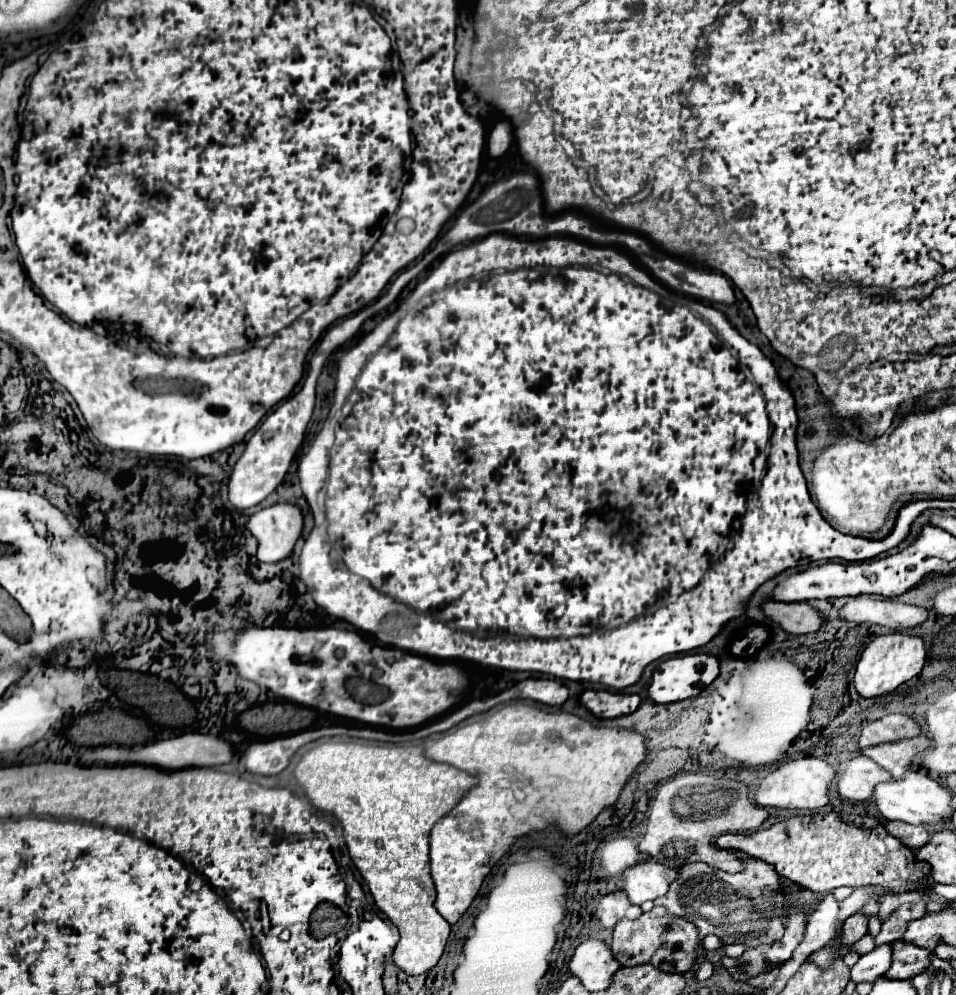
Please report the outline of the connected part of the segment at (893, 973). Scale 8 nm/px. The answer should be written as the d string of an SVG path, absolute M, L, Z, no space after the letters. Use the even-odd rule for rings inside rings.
M894 941L890 945L892 945L892 965L888 973L884 973L884 977L908 979L928 967L928 957L930 957L928 949L922 949L904 941Z

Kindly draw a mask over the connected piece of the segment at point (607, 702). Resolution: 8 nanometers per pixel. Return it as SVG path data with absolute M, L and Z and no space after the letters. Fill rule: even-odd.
M584 691L580 695L580 703L598 719L612 719L622 717L638 709L640 697L638 695L618 695L608 691Z

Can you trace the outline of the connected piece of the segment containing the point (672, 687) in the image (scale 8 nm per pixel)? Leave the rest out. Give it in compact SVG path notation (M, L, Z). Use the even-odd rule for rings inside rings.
M696 653L696 655L666 659L652 673L652 681L646 689L648 701L664 705L664 703L676 703L676 701L682 701L682 699L688 699L688 697L696 697L704 687L708 687L718 677L718 673L720 673L718 659L714 655Z

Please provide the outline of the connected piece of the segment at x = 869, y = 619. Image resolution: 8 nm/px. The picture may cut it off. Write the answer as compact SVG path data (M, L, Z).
M860 595L842 605L838 609L838 617L854 623L878 623L902 631L924 623L928 619L928 611L924 607L914 607L892 599L876 599L870 595Z

